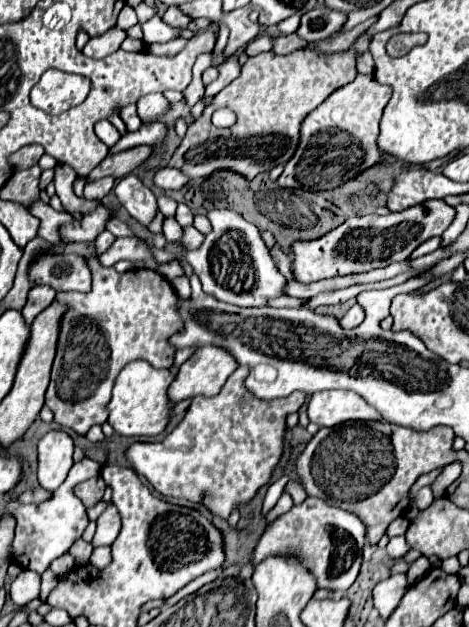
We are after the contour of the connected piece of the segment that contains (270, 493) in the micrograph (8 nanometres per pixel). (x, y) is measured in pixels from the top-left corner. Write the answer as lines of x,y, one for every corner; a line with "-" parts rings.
284,475
276,482
268,486
264,501
263,501
263,515
267,515
268,512
274,507
275,503
278,501
279,497
283,493
283,489
290,480
288,475

